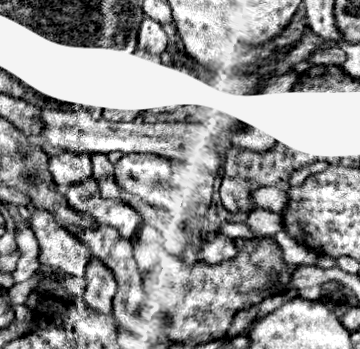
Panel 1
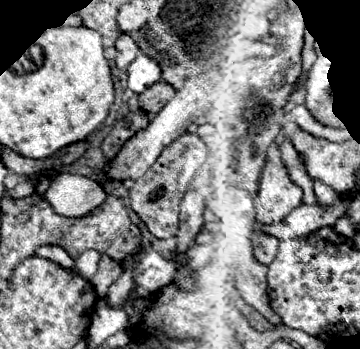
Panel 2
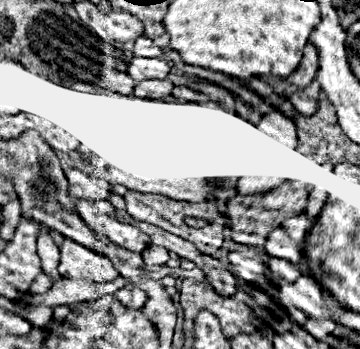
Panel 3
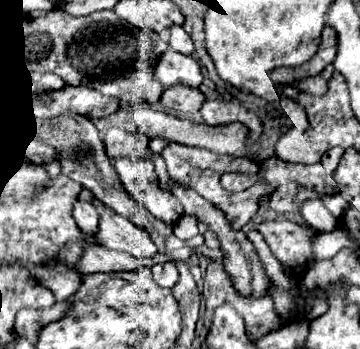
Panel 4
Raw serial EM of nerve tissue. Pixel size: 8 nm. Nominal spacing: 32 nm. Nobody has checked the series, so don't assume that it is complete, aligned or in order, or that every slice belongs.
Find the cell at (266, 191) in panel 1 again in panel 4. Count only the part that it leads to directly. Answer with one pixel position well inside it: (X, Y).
(335, 203)

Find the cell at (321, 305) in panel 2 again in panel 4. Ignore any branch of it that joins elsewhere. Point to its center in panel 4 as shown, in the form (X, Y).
(129, 324)

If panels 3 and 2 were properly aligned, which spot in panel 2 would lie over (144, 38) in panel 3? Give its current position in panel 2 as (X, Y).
(120, 37)

